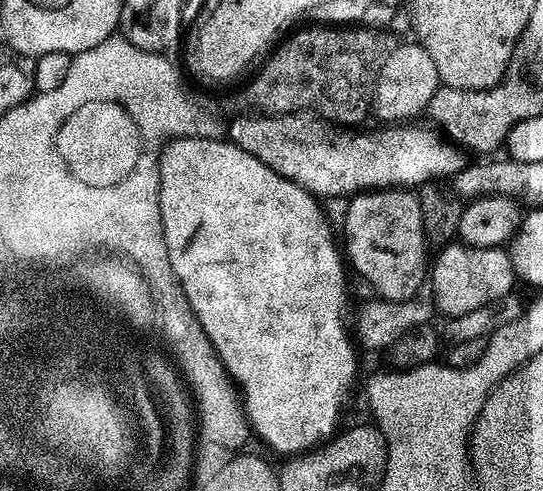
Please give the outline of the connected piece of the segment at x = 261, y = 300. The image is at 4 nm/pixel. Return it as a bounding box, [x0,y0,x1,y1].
[159,135,358,455]

